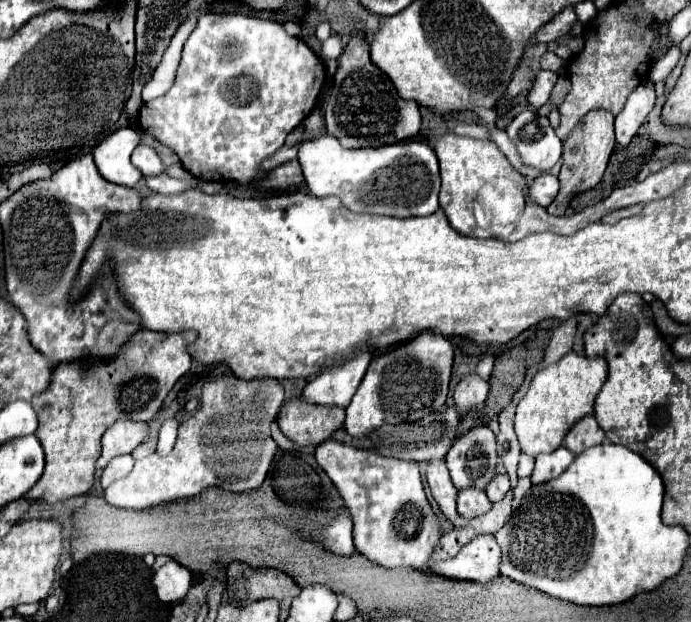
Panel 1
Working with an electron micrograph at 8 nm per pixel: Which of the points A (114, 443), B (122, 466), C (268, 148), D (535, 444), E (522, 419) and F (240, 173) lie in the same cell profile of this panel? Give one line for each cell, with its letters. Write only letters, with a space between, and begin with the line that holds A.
A
B
C F
D E

